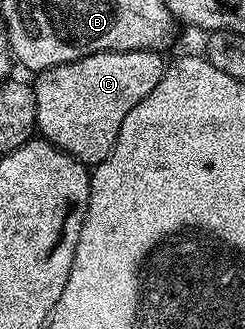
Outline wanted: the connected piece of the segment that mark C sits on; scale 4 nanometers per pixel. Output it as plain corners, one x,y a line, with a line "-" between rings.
104,50
40,71
34,77
37,79
31,82
35,96
36,133
85,166
92,168
99,165
107,160
107,156
111,156
111,148
115,148
119,128
123,128
127,112
131,112
139,100
151,96
153,89
161,85
167,69
167,62
161,58
164,57
155,50

